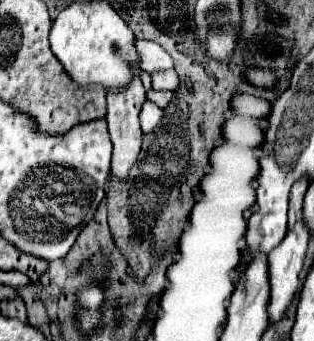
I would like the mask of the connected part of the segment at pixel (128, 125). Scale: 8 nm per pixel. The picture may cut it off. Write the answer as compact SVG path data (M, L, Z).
M139 74L133 76L133 80L127 84L124 92L109 92L106 95L107 101L107 124L109 134L113 140L113 160L111 160L111 174L117 178L125 178L131 170L131 166L137 160L137 154L141 150L141 124L139 124L139 110L145 102L145 88L141 84Z

